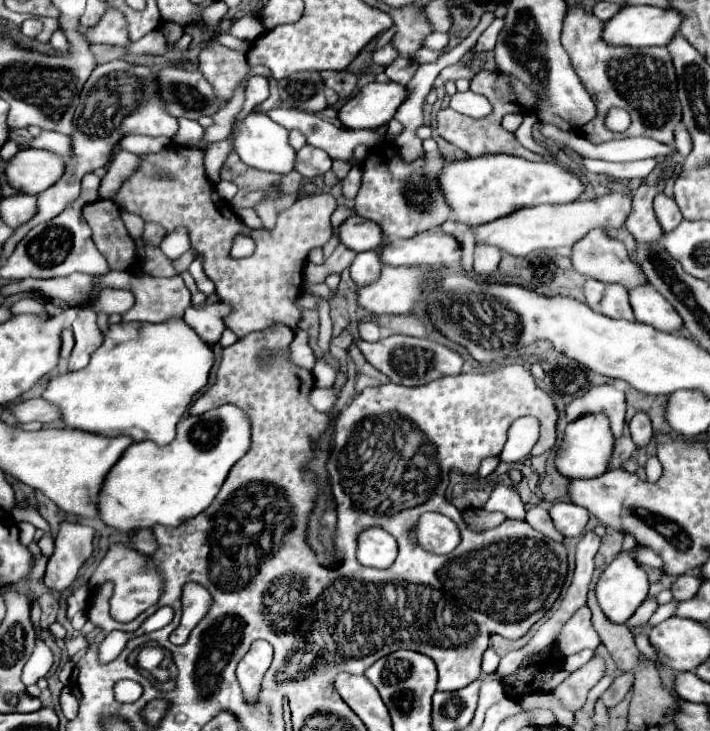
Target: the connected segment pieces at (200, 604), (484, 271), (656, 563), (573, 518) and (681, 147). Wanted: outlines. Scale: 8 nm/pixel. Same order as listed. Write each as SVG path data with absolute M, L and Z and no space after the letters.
M193 586L193 588L187 588L183 590L183 596L181 596L181 602L183 602L183 616L181 616L181 622L179 626L173 630L173 634L169 636L169 640L173 644L185 644L191 630L203 620L203 616L209 612L211 604L213 604L213 596L201 588L201 586Z
M475 246L475 274L479 278L489 280L501 262L501 252L495 250L493 246Z
M643 548L643 550L639 550L639 554L637 554L637 562L639 562L639 564L653 566L653 568L657 568L657 570L663 570L663 560L657 558L657 554L655 554L651 548Z
M557 502L557 504L553 504L549 514L551 514L555 528L565 538L581 536L585 532L587 520L589 520L589 512L577 504L573 504L573 502Z
M679 126L679 128L675 130L675 148L677 148L677 152L679 152L681 158L685 158L685 156L693 150L691 136L689 136L689 132L687 132L683 126Z

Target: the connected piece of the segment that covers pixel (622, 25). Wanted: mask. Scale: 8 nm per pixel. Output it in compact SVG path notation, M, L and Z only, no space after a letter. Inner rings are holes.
M625 6L621 8L611 20L603 24L603 40L609 46L635 46L635 48L647 48L647 46L665 46L671 40L671 34L679 30L681 16L677 10L659 10L655 6Z

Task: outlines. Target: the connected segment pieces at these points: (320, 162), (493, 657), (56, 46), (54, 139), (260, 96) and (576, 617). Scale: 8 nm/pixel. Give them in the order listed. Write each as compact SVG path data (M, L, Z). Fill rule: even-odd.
M305 144L295 158L295 172L301 176L313 180L315 176L323 176L331 168L331 158L325 154L325 150L319 150L315 146Z
M487 648L483 654L483 672L493 674L497 670L497 666L499 666L499 656L495 654L493 648Z
M55 30L49 44L51 44L53 50L57 50L57 52L65 52L65 50L69 48L69 42L67 42L67 36L65 36L63 30Z
M43 130L37 138L31 140L33 148L43 148L43 150L51 150L63 158L67 158L67 154L71 154L71 146L69 146L69 136L59 134L59 132L49 132Z
M249 76L247 88L245 88L245 104L243 104L243 110L241 110L239 118L243 118L243 114L255 110L263 100L267 100L267 96L269 96L267 78L263 78L263 76Z
M587 606L579 608L563 626L559 638L557 638L557 648L561 654L577 654L585 648L595 650L601 644L599 634L595 632L591 624L591 610Z

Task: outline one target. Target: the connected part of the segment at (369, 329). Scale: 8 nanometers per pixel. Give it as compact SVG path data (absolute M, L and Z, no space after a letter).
M359 322L359 338L367 342L379 340L379 326L375 322Z

